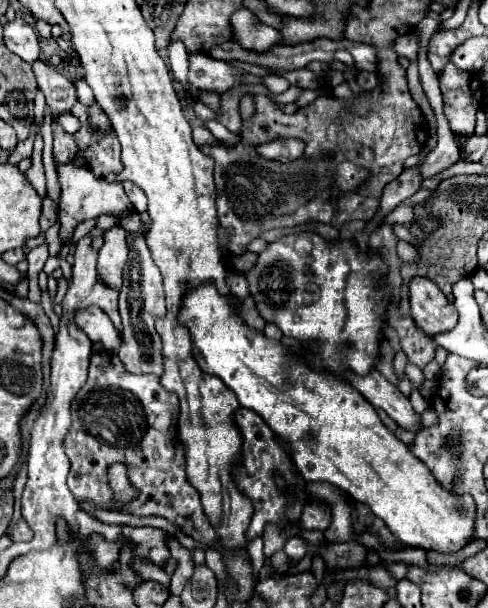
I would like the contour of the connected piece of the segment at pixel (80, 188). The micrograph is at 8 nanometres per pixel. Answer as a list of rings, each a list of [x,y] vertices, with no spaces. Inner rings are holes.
[[[64,164],[58,166],[58,180],[60,180],[60,188],[62,188],[62,198],[60,198],[60,238],[66,242],[72,240],[74,228],[84,222],[84,220],[92,220],[98,214],[112,214],[112,216],[120,216],[132,210],[132,204],[122,188],[122,182],[108,182],[104,178],[96,178],[90,170],[72,166],[72,164]]]

